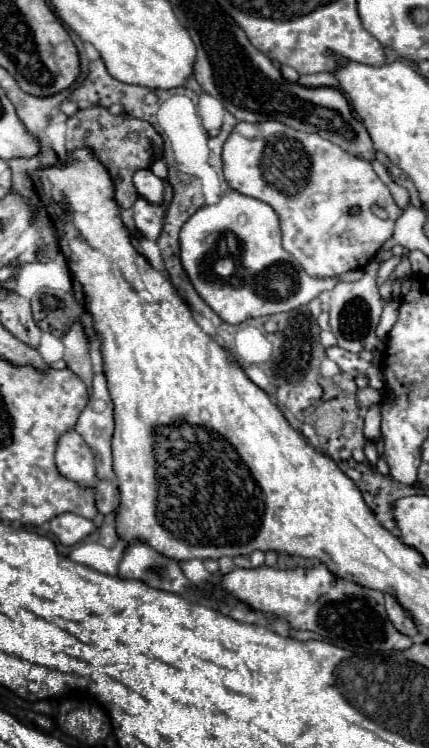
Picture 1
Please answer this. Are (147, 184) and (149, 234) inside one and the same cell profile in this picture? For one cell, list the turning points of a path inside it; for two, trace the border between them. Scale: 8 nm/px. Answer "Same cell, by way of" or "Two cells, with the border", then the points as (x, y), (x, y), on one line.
Two cells, with the border (139, 195), (143, 196), (146, 200), (148, 200), (148, 202), (152, 202), (152, 204), (161, 204), (165, 192), (166, 182)

